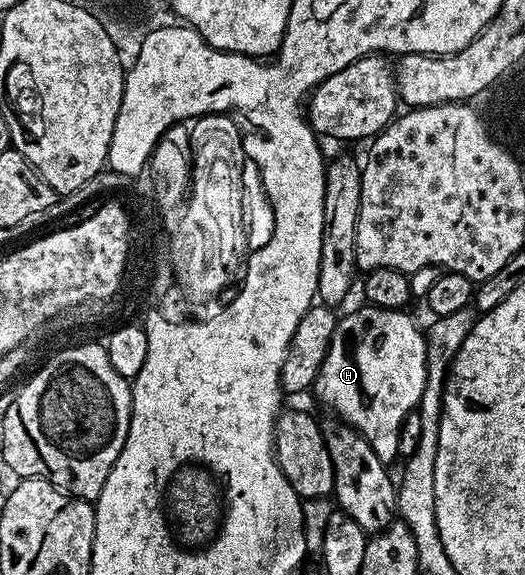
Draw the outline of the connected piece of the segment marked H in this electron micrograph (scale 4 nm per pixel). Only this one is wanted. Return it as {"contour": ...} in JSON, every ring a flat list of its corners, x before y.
{"contour":[[362,305,359,311,351,315,343,314,332,333,328,357,324,357,324,365,312,388,313,394,318,394,319,401,331,407,337,418,351,423,370,442,376,457,387,465,399,458,400,429,404,425,404,417,416,410,426,384,426,336,423,328,418,328,406,314,405,310,389,311,373,305]]}

